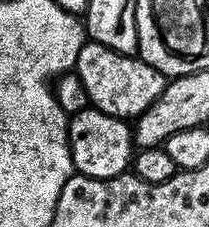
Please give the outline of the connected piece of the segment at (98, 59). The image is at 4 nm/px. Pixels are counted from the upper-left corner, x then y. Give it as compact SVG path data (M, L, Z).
M92 40L80 47L73 72L78 74L86 100L93 108L123 119L137 119L161 95L168 80L160 71L144 63L141 57L120 55Z

